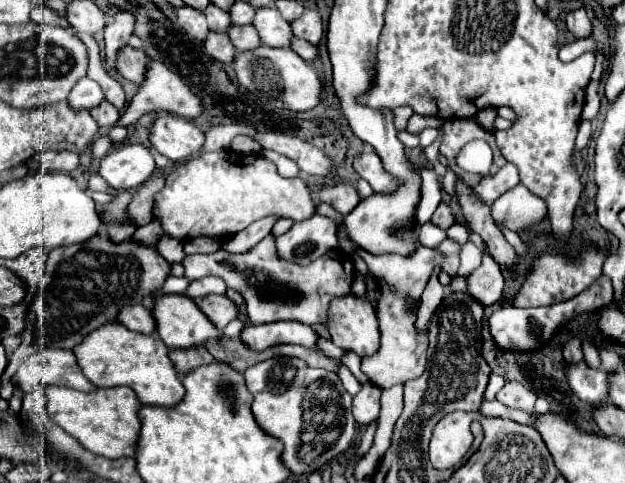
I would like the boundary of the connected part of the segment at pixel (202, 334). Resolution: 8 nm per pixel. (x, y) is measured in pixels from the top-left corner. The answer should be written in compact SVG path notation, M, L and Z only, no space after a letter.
M153 294L155 296L155 308L153 318L157 322L157 334L171 350L187 350L193 346L203 346L209 340L221 340L223 332L213 328L213 322L197 308L195 302L181 294Z

